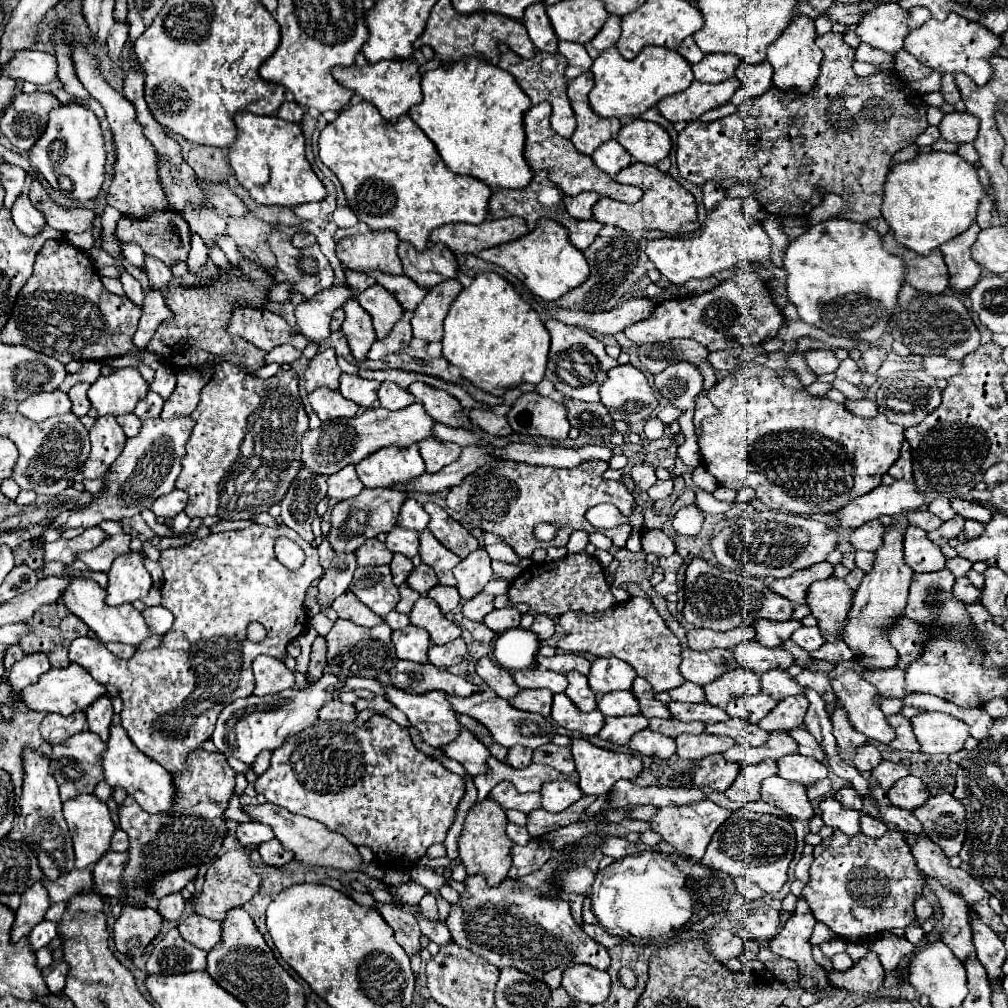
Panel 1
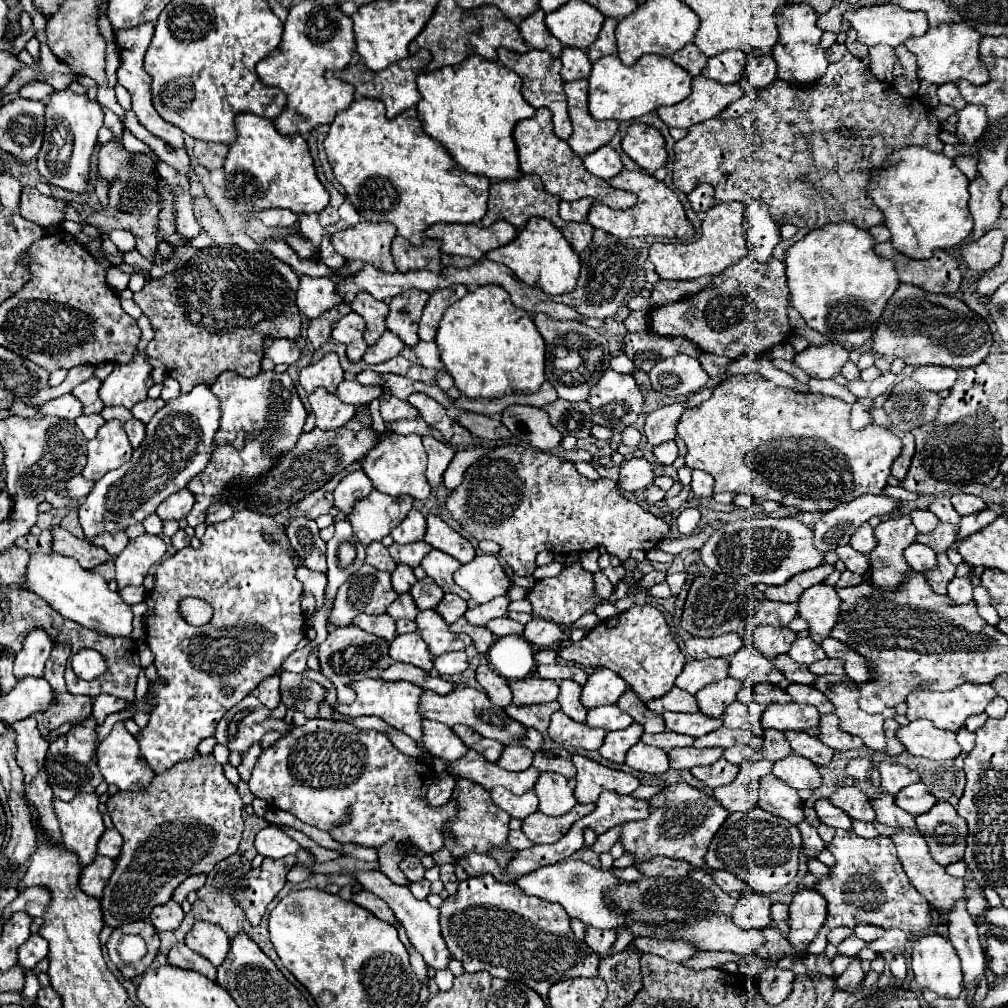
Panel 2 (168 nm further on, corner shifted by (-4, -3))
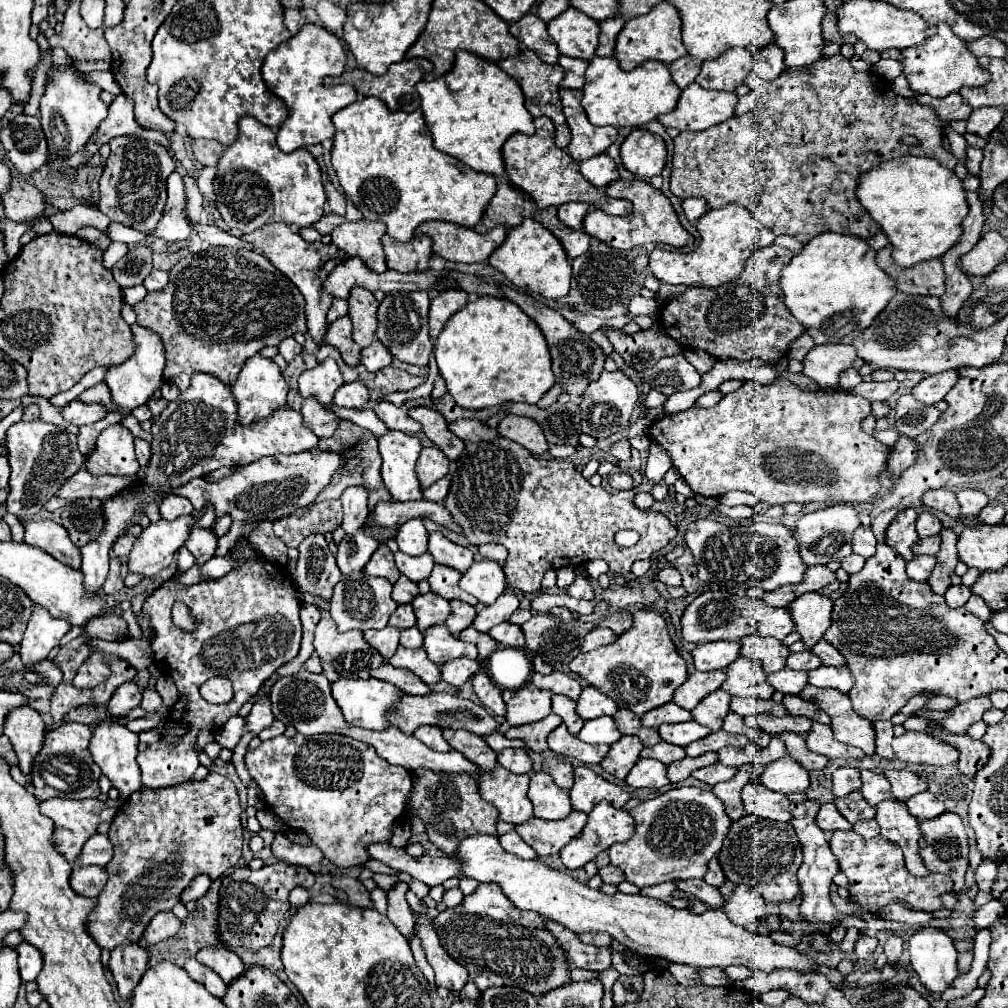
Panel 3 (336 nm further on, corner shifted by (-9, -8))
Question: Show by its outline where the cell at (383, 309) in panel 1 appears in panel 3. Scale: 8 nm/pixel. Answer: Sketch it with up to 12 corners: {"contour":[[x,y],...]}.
{"contour":[[351,290],[353,340],[375,340],[379,302],[369,290]]}

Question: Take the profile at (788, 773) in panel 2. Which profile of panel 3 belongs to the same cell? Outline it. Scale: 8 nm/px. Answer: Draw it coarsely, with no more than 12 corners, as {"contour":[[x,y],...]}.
{"contour":[[783,756],[759,782],[783,794],[807,792],[809,772]]}

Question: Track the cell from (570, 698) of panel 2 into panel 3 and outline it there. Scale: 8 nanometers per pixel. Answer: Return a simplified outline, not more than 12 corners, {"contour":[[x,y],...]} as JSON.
{"contour":[[551,696],[551,710],[561,716],[571,734],[577,734],[583,720],[575,702],[565,696]]}

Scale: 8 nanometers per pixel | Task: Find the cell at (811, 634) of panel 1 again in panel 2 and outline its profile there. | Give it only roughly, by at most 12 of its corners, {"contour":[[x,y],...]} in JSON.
{"contour":[[810,637],[796,639],[788,655],[810,665],[824,659],[824,649]]}

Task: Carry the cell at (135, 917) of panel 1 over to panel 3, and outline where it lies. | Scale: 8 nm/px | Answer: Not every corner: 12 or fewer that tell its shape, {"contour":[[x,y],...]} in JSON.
{"contour":[[139,944],[115,948],[109,970],[121,998],[129,998],[147,970]]}

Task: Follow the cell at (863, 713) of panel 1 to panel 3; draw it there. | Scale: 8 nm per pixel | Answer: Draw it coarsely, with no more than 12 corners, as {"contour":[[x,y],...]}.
{"contour":[[807,684],[799,696],[829,714],[835,740],[875,752],[875,730],[847,694]]}

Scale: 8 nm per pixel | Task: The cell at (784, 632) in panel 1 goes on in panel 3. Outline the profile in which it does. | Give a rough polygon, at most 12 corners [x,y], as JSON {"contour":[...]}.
{"contour":[[745,636],[739,654],[767,674],[785,668],[789,648],[775,638]]}

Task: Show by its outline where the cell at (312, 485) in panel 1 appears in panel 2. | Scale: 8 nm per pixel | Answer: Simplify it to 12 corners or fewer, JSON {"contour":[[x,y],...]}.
{"contour":[[292,517],[288,539],[310,571],[326,571],[314,519]]}

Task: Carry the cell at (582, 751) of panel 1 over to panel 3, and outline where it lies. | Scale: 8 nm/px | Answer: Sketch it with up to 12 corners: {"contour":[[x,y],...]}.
{"contour":[[575,768],[569,790],[573,810],[587,814],[601,800],[623,808],[631,796],[597,776]]}

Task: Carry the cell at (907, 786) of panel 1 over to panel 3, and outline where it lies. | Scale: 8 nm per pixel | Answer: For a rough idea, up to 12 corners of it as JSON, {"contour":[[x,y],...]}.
{"contour":[[931,792],[907,800],[917,820],[937,818],[945,812],[941,800]]}

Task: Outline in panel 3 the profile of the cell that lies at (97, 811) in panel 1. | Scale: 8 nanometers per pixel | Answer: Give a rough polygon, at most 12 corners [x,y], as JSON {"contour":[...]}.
{"contour":[[49,798],[39,804],[51,818],[53,844],[75,864],[97,824],[115,810],[101,800]]}

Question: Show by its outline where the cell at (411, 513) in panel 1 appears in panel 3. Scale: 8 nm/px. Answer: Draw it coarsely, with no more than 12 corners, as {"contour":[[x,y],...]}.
{"contour":[[419,518],[401,524],[395,542],[409,556],[427,552],[429,534]]}

